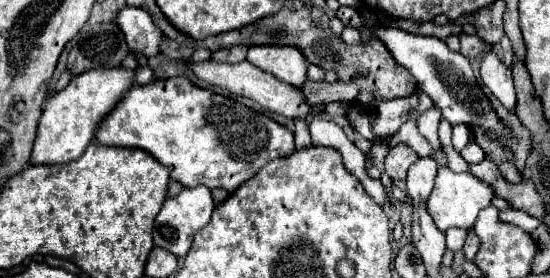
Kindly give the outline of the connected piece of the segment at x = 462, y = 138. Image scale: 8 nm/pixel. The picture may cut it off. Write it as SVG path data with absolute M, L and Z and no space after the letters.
M454 126L454 130L452 130L452 144L454 144L454 150L456 152L460 152L468 144L468 134L470 134L468 128Z

